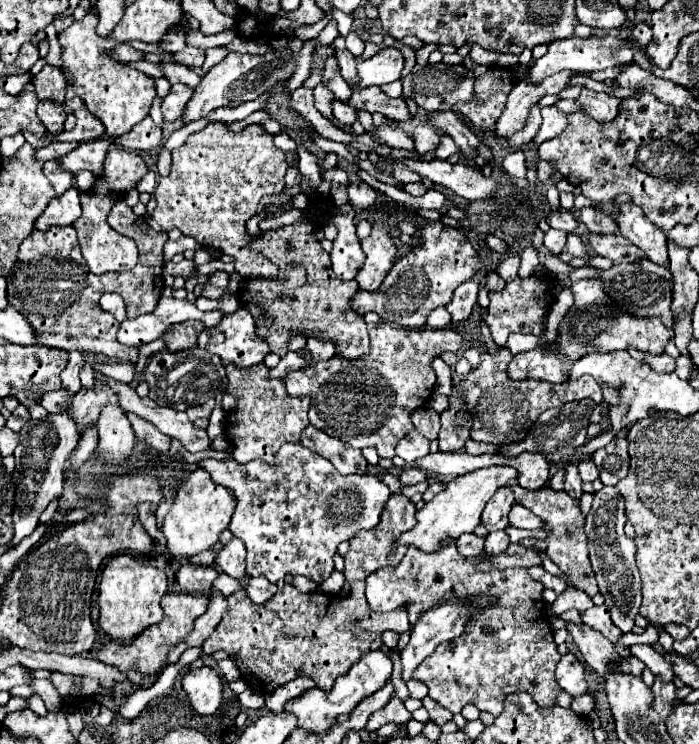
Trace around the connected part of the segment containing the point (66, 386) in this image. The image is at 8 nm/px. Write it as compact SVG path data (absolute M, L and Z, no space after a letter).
M70 352L68 366L66 366L64 372L60 374L62 390L66 390L70 398L80 390L80 378L78 378L78 372L80 372L80 366L82 366L82 364L84 364L82 352Z

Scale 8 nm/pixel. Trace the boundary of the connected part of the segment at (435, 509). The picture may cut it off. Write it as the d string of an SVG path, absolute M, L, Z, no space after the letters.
M492 466L492 468L482 468L476 472L468 472L464 476L454 478L452 482L446 484L446 490L434 496L428 504L424 504L422 510L416 512L416 526L410 528L408 532L400 534L396 544L400 546L414 546L422 552L436 552L440 550L442 542L446 540L458 540L466 532L474 532L474 528L480 524L480 512L484 510L484 504L492 498L492 494L508 486L512 480L516 480L516 470L510 466Z

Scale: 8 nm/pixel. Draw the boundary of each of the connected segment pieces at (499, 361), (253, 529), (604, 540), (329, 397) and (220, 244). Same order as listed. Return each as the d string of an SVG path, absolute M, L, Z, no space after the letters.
M506 346L498 348L496 354L490 354L486 350L480 354L480 364L452 386L454 392L464 392L464 402L468 406L468 412L472 414L472 430L470 430L472 440L498 444L498 446L516 444L524 440L532 424L548 408L560 408L566 402L584 400L584 398L590 398L594 404L602 404L600 386L592 376L582 376L578 380L568 380L562 384L540 382L540 380L512 382L506 374L512 358L513 355Z
M284 443L277 452L275 466L268 466L268 464L262 462L262 460L252 460L252 462L246 462L246 464L238 464L236 460L218 462L218 460L214 460L214 458L204 458L204 460L198 462L198 468L204 468L204 470L212 476L212 480L214 480L216 484L222 484L222 486L234 490L234 494L236 494L236 510L234 510L234 514L232 514L232 520L230 520L228 530L230 530L236 538L240 538L240 540L244 542L244 546L246 546L246 552L248 552L248 554L246 554L246 574L248 574L248 576L266 576L272 584L276 584L278 580L282 580L286 574L292 574L292 576L300 574L300 576L306 576L306 578L314 580L314 582L320 586L320 584L332 574L332 570L334 570L332 556L336 554L336 546L338 546L342 540L350 540L358 530L364 530L364 528L370 530L370 528L374 528L374 526L380 522L380 514L382 514L382 510L384 510L384 506L386 506L388 498L390 498L388 486L386 486L384 482L380 482L378 476L374 476L374 474L350 474L350 476L338 474L338 470L336 470L328 460L324 460L322 456L304 448L300 443Z
M604 486L594 494L592 510L586 516L584 532L588 536L588 552L590 552L590 562L592 570L596 572L598 588L600 594L604 596L604 604L612 612L612 622L622 630L630 632L634 628L634 616L638 614L640 602L642 602L642 582L640 582L640 572L636 566L636 544L632 538L624 534L624 500L616 496L614 486Z
M376 326L370 330L370 354L356 360L334 356L306 370L286 374L286 388L292 396L310 394L310 424L328 436L340 438L352 448L372 446L380 458L394 458L396 444L410 430L410 414L424 406L436 386L432 360L444 352L457 352L462 338L452 328L404 330Z
M222 122L208 124L200 132L190 134L180 148L172 150L172 172L158 180L154 190L158 204L152 218L164 230L178 228L182 234L194 236L200 246L232 256L242 278L258 274L282 280L288 288L298 288L306 282L305 271L292 264L295 271L282 271L258 252L248 252L252 238L246 236L246 220L254 216L260 198L284 190L286 168L284 152L274 146L274 136L258 124L250 124L240 132L230 132Z

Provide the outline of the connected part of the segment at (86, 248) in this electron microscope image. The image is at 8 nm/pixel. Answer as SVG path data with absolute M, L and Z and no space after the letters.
M114 148L108 150L106 160L104 160L104 172L96 178L96 184L84 192L80 196L80 204L82 204L82 216L78 220L72 222L72 226L78 232L78 242L80 242L80 250L82 256L86 258L86 264L90 268L92 274L106 274L106 272L124 272L136 266L138 260L138 248L134 244L134 240L118 234L116 230L112 230L106 222L110 208L128 192L132 190L142 176L148 172L144 160L140 154L136 152L128 152L124 148Z

